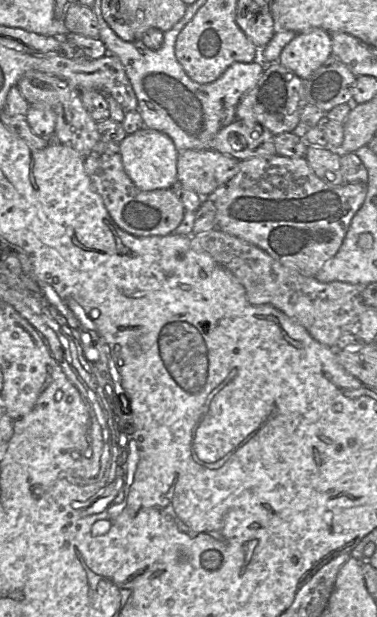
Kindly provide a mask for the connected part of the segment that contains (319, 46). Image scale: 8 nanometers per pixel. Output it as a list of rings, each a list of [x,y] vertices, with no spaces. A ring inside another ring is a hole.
[[[314,28],[298,33],[282,50],[279,62],[307,81],[331,55],[331,34]]]

